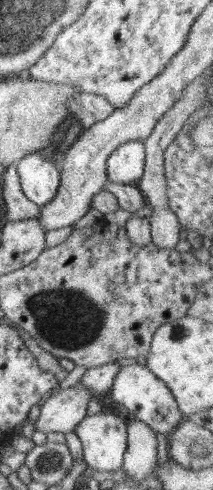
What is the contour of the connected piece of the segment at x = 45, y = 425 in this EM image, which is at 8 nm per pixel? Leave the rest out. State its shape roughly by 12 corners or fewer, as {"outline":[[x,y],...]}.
{"outline":[[80,381],[41,402],[35,430],[74,432],[95,394]]}

